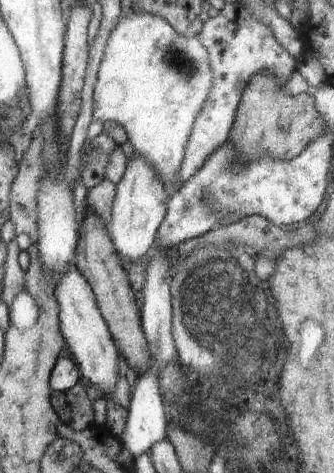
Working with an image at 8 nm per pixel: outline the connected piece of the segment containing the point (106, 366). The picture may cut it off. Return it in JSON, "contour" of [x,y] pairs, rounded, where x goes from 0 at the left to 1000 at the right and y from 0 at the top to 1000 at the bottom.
{"contour":[[[213,552],[213,569],[183,584],[183,590],[168,594],[165,632],[177,647],[177,696],[183,708],[195,717],[210,744],[222,748],[222,763],[234,772],[243,795],[257,803],[269,803],[284,812],[284,818],[311,837],[335,839],[347,814],[359,803],[353,793],[353,738],[341,727],[335,708],[323,698],[320,685],[308,674],[305,662],[287,643],[287,632],[269,603],[254,594],[254,588],[237,577],[219,552]]]}

